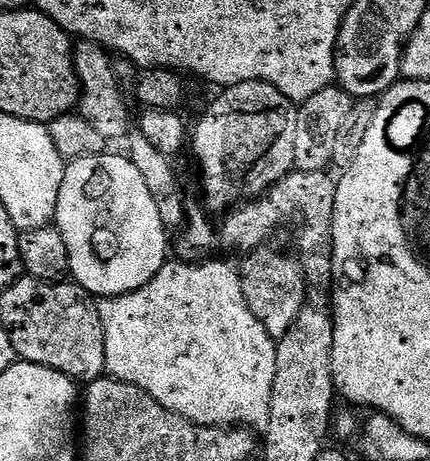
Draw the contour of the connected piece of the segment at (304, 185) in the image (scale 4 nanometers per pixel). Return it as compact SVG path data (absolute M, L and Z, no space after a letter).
M328 170L290 171L264 195L232 208L224 216L226 219L221 227L219 223L220 242L240 253L248 253L266 246L280 227L290 223L293 226L293 243L297 246L295 258L305 274L306 284L310 288L328 288L333 282L333 214L337 192L334 176L329 174Z

